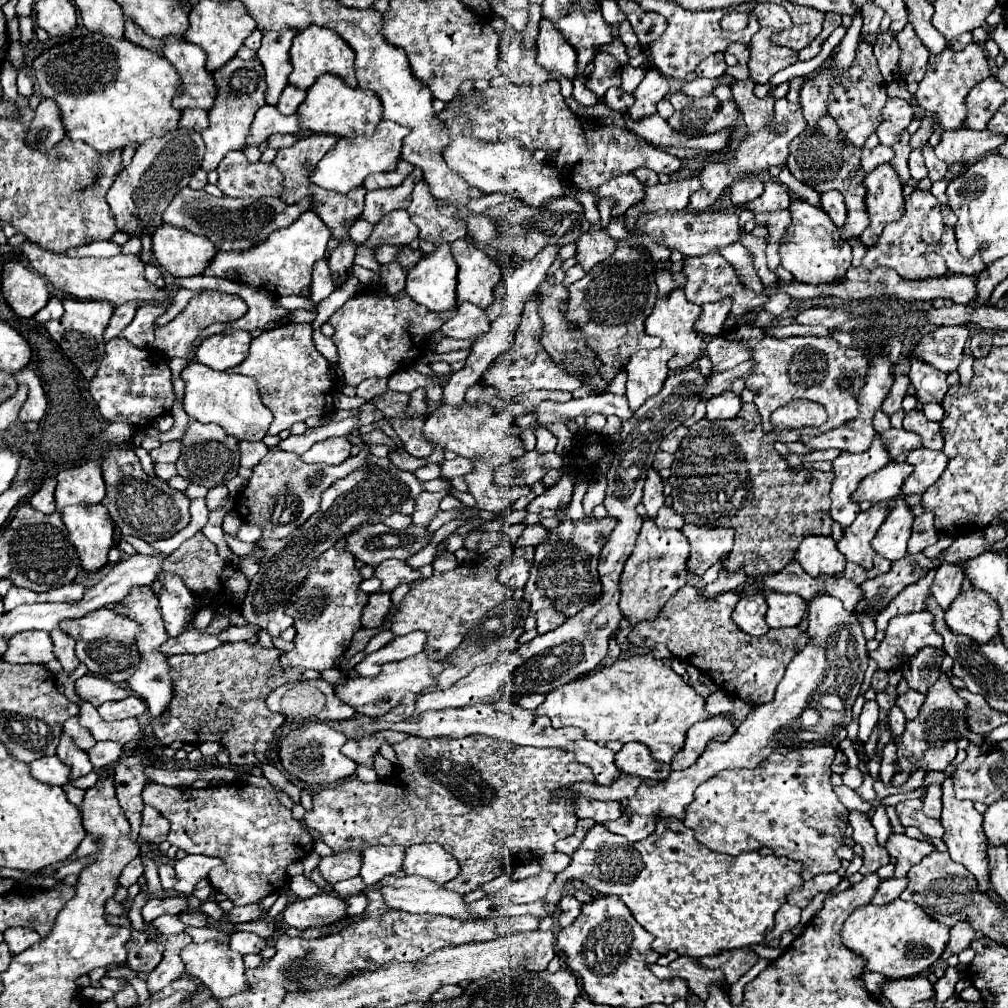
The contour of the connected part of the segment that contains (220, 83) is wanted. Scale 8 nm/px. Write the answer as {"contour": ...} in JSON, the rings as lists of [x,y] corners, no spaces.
{"contour":[[[231,58],[221,70],[213,72],[213,78],[215,78],[219,94],[213,108],[209,110],[209,128],[201,132],[205,140],[205,148],[207,148],[203,166],[201,166],[205,172],[215,170],[227,152],[245,148],[249,126],[255,118],[255,112],[265,104],[265,90],[267,90],[265,72],[257,58],[251,58],[251,60]]]}

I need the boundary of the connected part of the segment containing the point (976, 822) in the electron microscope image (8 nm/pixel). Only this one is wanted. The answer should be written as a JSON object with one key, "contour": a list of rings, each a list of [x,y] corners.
{"contour":[[[947,778],[943,782],[943,812],[941,812],[941,824],[945,828],[943,842],[947,844],[947,852],[951,854],[953,862],[961,862],[979,882],[979,888],[983,892],[991,892],[989,882],[989,858],[987,858],[987,842],[983,834],[983,816],[973,808],[971,800],[957,800],[953,794],[953,778]]]}

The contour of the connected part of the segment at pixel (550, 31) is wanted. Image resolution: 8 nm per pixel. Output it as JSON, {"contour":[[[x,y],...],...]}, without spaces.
{"contour":[[[541,18],[539,24],[539,38],[537,38],[537,64],[541,64],[547,72],[559,72],[565,78],[575,78],[575,60],[577,54],[565,38],[561,38],[561,32],[555,30],[555,26]]]}

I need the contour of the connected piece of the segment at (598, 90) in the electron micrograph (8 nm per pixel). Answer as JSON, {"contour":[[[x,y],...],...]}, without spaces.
{"contour":[[[599,52],[593,58],[593,72],[589,74],[585,86],[601,98],[611,86],[621,86],[621,64],[607,52]]]}

